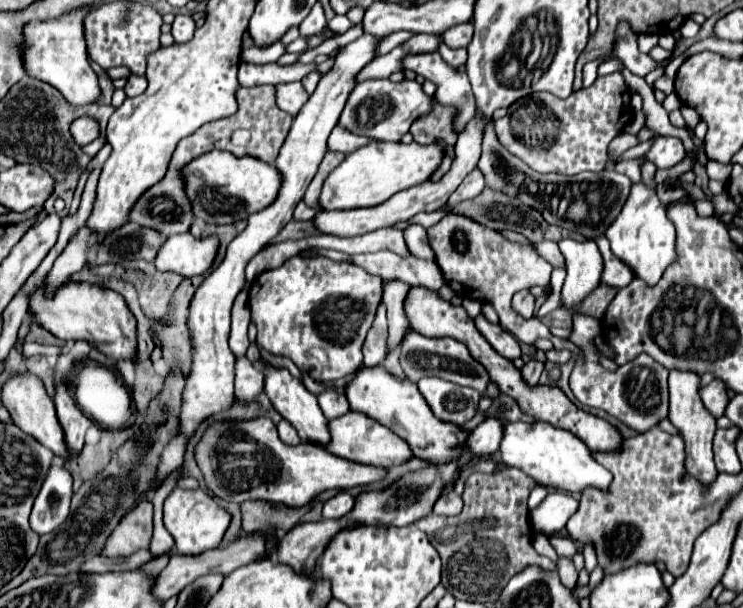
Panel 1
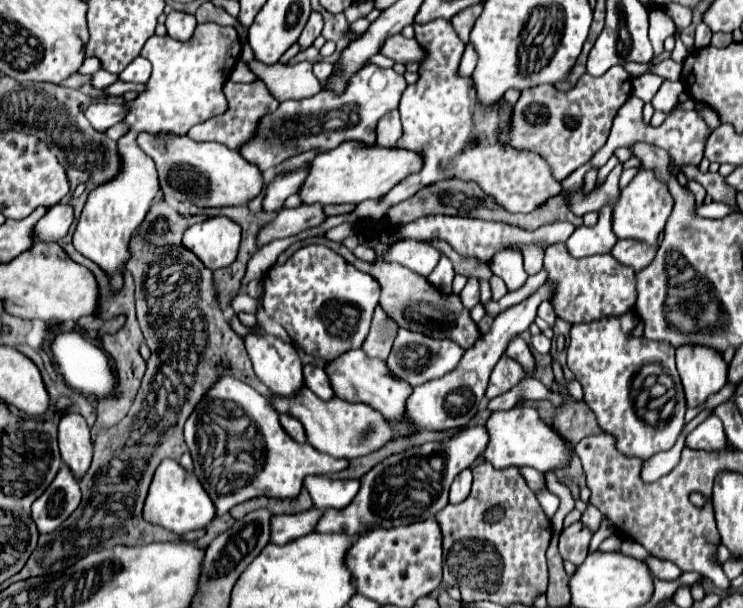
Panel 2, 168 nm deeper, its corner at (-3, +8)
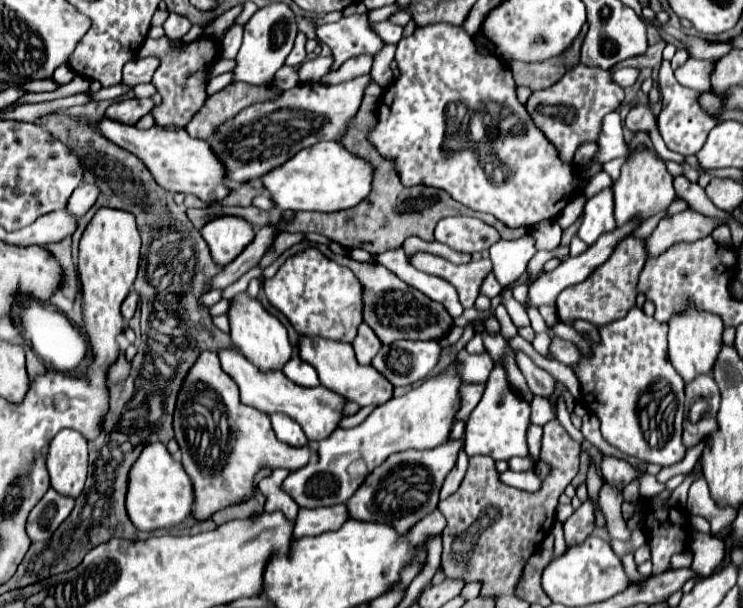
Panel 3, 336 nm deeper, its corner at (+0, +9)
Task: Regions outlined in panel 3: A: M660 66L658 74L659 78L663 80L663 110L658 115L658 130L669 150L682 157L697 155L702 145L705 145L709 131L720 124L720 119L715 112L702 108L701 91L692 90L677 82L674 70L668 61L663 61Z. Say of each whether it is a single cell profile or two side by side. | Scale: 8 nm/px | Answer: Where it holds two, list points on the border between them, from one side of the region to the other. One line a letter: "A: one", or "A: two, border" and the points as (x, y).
A: one

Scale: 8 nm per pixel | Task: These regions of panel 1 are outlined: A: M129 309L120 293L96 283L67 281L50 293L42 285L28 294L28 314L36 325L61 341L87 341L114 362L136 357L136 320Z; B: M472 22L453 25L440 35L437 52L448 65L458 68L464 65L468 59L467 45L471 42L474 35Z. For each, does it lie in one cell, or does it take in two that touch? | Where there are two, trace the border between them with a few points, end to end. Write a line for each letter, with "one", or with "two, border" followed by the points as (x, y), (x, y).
A: one
B: two, border (441, 38), (451, 48), (466, 48)

